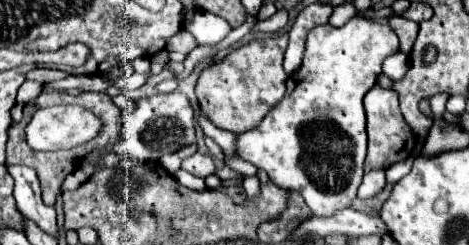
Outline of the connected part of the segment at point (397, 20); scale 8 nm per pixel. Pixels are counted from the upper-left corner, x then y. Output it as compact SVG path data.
M391 16L389 26L399 36L399 50L403 54L409 54L413 42L415 42L415 36L419 32L419 24L415 24L415 22L411 22L411 20L403 18L403 16Z

